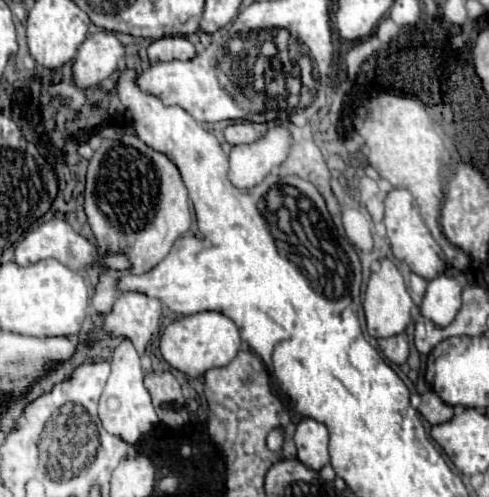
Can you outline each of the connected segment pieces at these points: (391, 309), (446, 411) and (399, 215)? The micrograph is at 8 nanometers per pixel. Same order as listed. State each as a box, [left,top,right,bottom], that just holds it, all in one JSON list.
[[364,259,414,339],[418,391,454,425],[384,189,446,279]]

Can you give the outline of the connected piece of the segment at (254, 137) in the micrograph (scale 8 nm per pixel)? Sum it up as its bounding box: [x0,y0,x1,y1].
[224,121,258,145]

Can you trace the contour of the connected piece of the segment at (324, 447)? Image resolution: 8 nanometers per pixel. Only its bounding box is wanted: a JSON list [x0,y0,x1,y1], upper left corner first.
[294,417,328,471]

